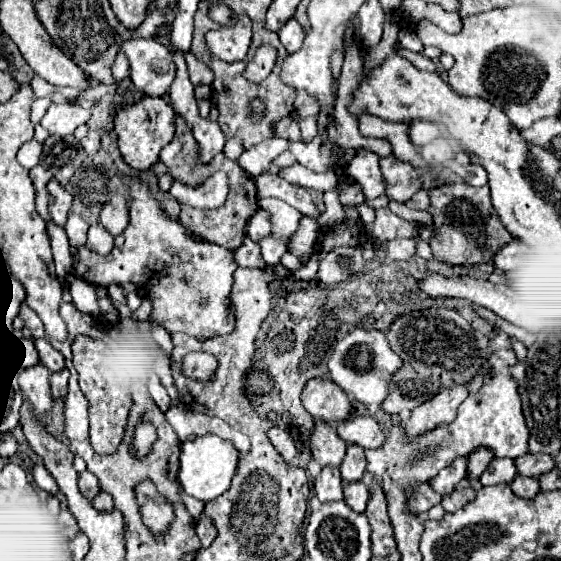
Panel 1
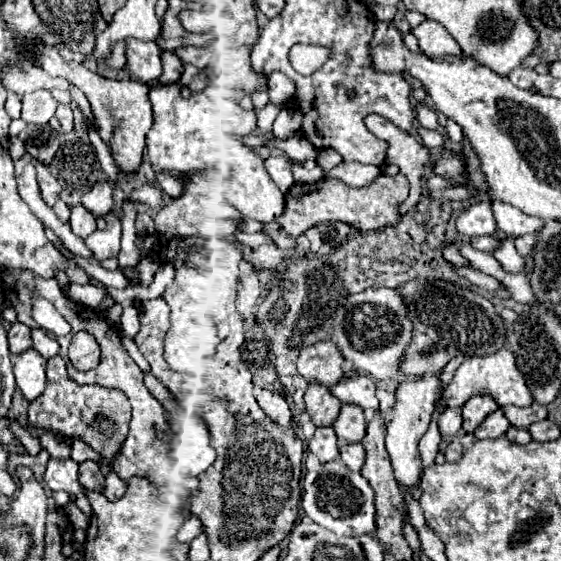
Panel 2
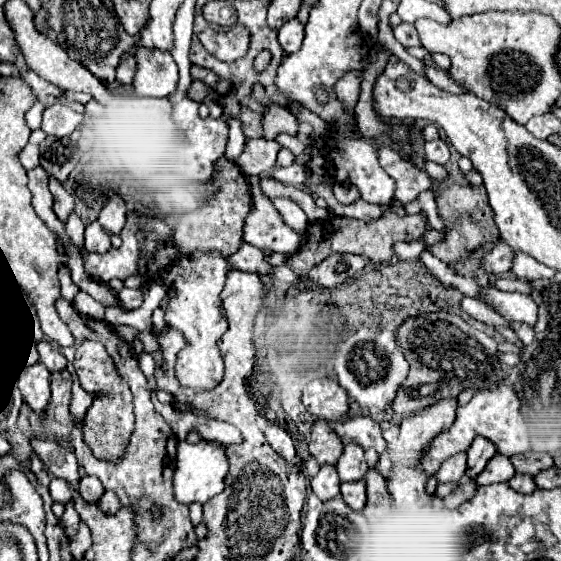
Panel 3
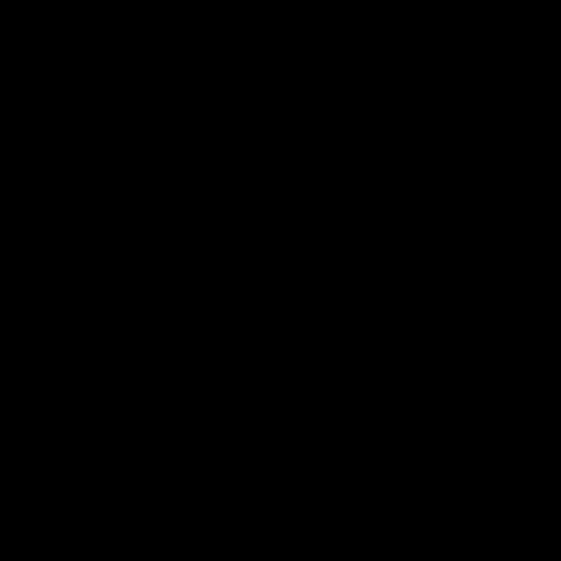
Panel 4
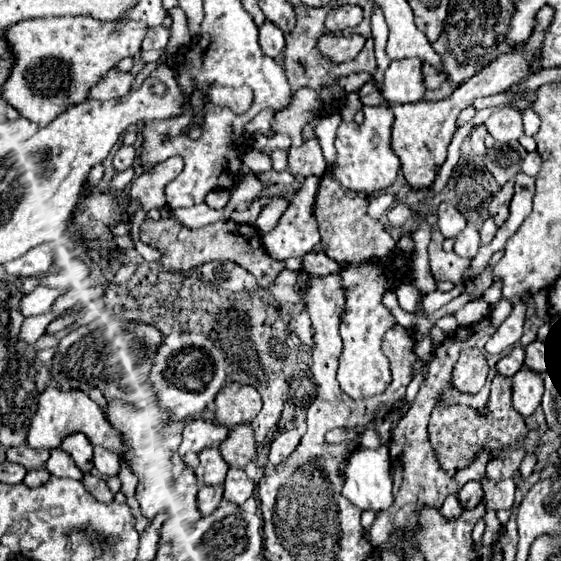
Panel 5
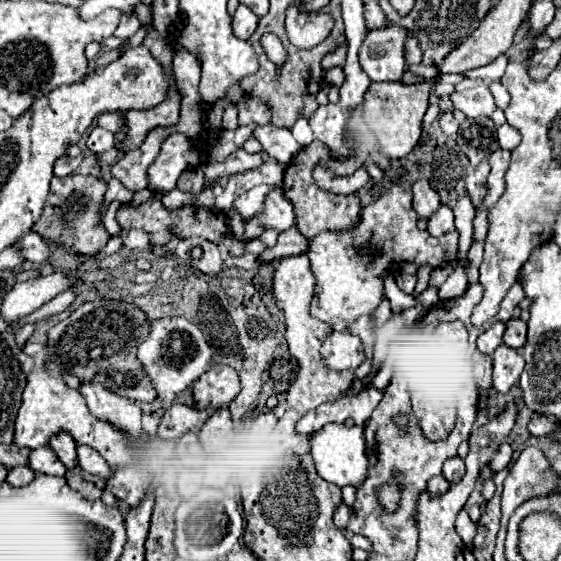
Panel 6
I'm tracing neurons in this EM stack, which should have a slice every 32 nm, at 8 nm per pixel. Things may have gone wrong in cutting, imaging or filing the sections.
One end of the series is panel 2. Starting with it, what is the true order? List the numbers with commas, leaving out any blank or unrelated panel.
2, 5, 3, 6, 1

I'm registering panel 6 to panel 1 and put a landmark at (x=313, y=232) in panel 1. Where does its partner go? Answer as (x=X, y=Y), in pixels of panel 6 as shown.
(x=226, y=219)

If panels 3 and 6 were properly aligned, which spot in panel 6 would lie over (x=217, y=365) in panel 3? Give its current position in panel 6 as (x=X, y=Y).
(x=324, y=350)

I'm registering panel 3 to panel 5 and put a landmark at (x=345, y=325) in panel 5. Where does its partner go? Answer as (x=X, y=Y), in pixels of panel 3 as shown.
(x=217, y=320)

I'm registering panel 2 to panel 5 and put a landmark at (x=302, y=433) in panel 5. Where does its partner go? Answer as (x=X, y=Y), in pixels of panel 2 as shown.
(x=257, y=394)

